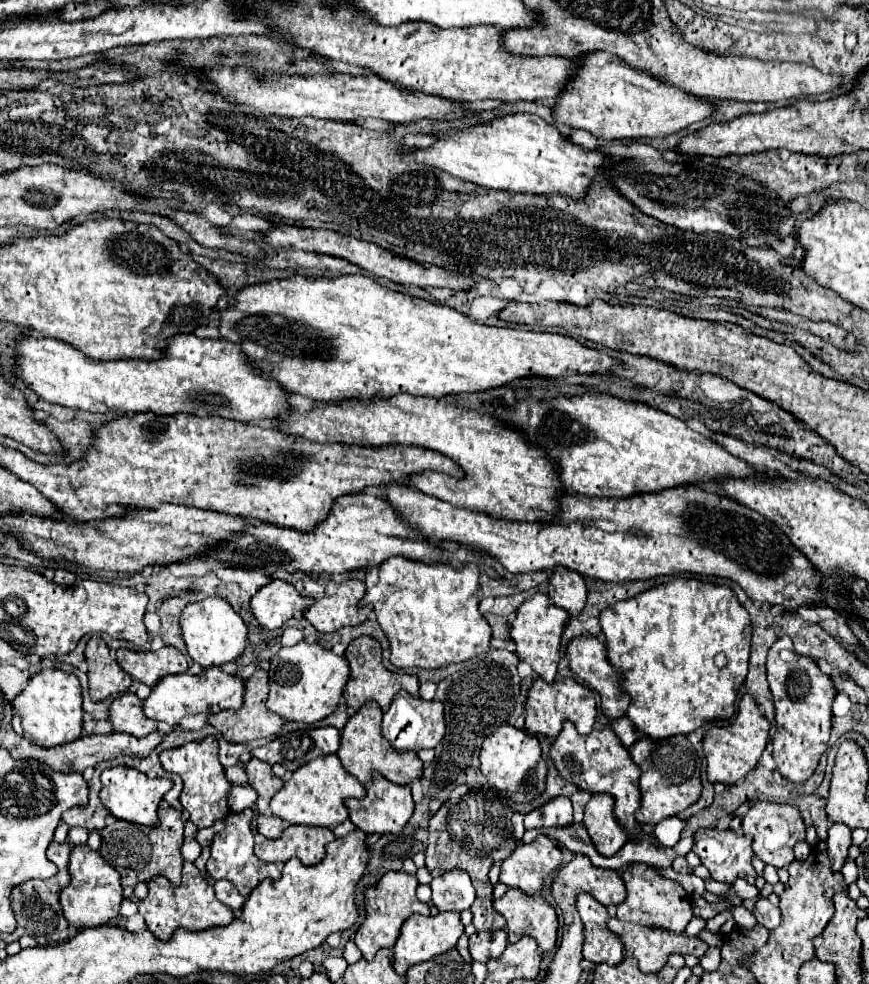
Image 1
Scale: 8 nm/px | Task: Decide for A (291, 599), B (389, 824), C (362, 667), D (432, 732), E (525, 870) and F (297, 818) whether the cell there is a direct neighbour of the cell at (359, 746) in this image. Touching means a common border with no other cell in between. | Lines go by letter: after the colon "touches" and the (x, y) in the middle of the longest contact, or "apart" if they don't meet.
A: apart
B: touches (385, 778)
C: touches (370, 700)
D: touches (389, 741)
E: apart
F: touches (347, 771)

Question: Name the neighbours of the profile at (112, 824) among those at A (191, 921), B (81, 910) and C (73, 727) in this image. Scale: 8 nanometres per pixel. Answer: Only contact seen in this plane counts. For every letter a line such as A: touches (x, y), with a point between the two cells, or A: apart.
A: touches (169, 880)
B: touches (115, 870)
C: apart

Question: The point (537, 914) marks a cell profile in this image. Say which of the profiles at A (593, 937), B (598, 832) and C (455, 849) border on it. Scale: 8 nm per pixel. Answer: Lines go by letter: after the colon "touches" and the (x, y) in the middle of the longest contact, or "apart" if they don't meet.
A: apart
B: apart
C: touches (499, 913)

